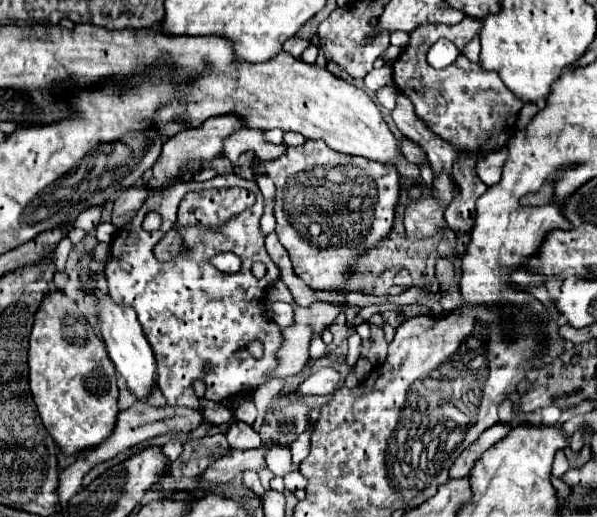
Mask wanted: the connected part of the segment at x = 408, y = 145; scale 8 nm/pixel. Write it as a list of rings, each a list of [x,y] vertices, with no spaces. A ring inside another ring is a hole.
[[[402,136],[400,142],[402,142],[402,154],[406,156],[408,162],[412,162],[416,166],[428,164],[428,156],[426,156],[426,152],[422,150],[422,146],[418,142],[414,142],[414,140],[406,138],[406,136]]]

